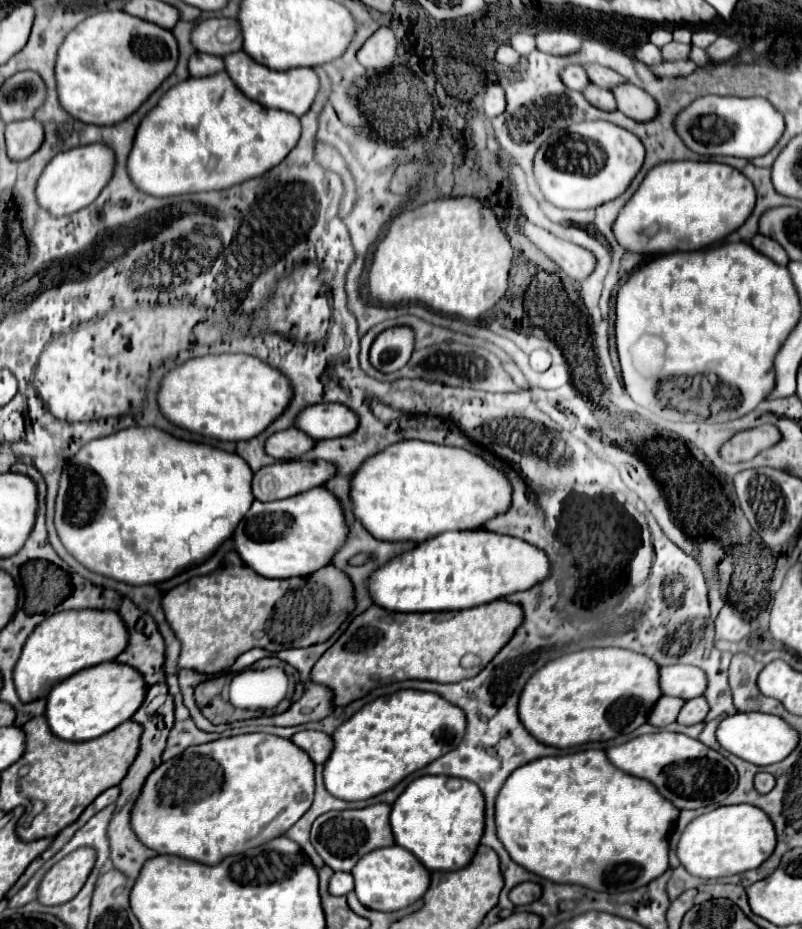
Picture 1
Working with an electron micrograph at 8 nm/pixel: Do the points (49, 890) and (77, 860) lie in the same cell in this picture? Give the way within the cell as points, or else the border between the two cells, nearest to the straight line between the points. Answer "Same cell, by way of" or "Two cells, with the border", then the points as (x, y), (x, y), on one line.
Same cell, by way of (51, 885), (59, 867)

